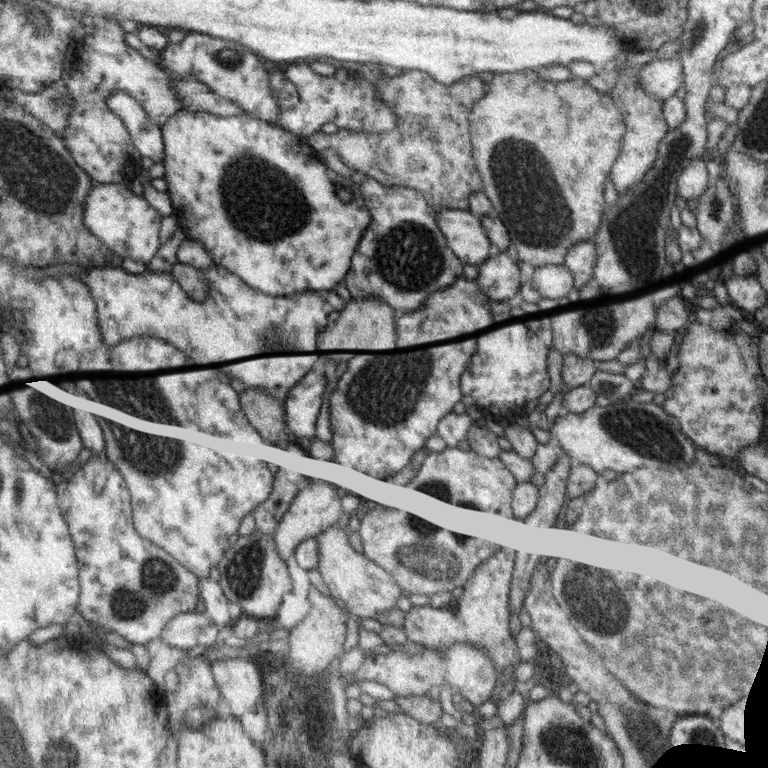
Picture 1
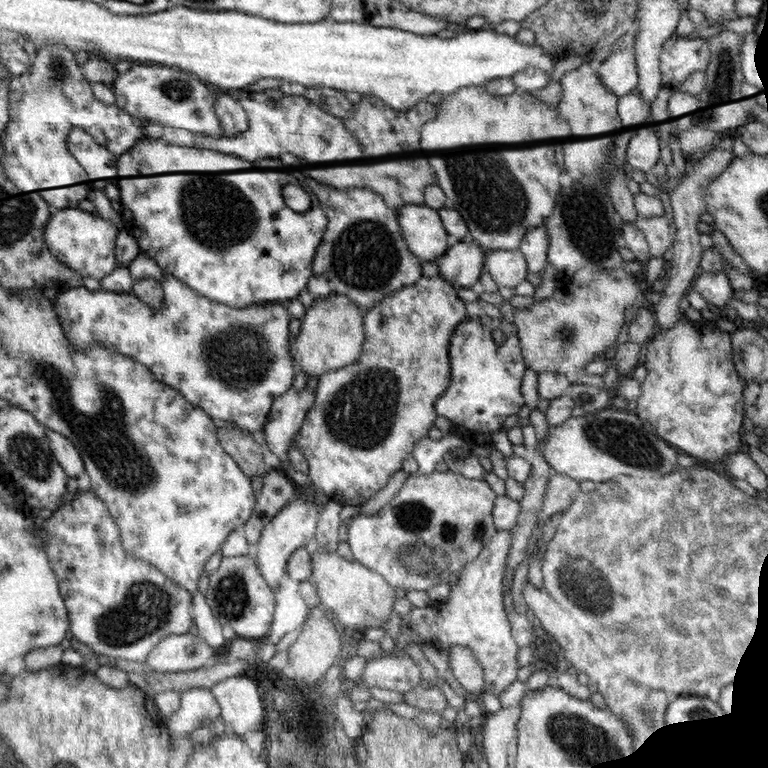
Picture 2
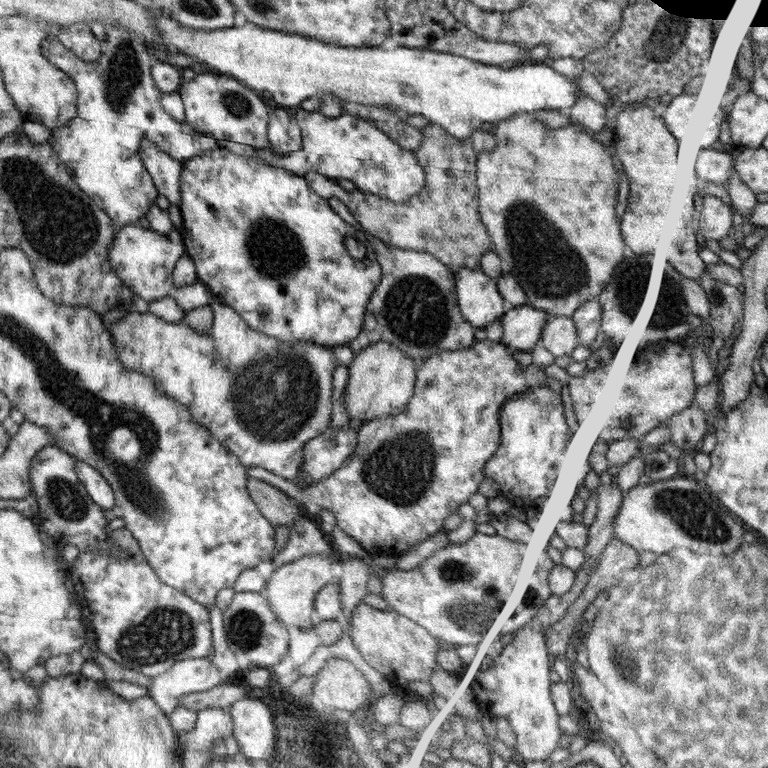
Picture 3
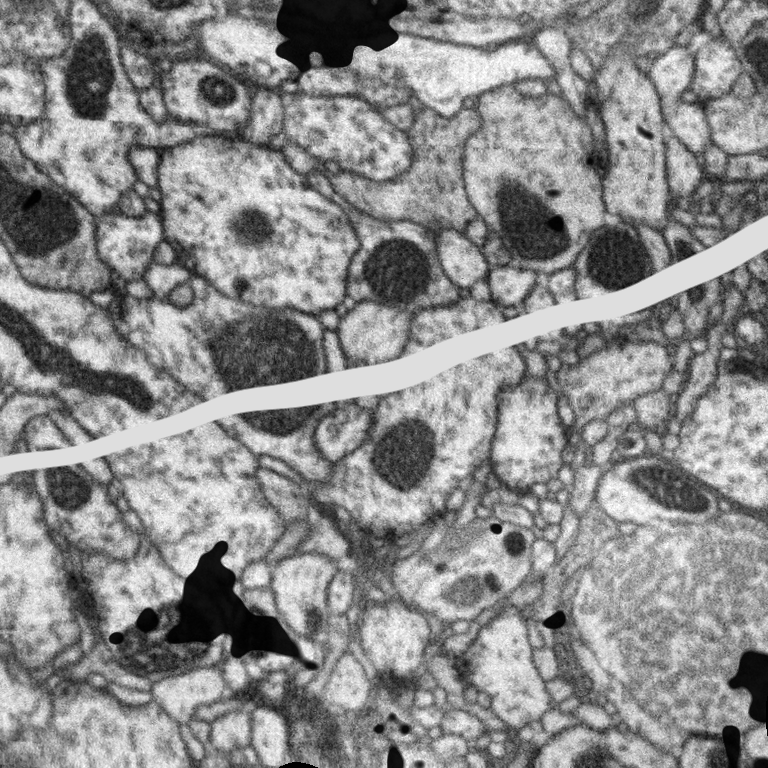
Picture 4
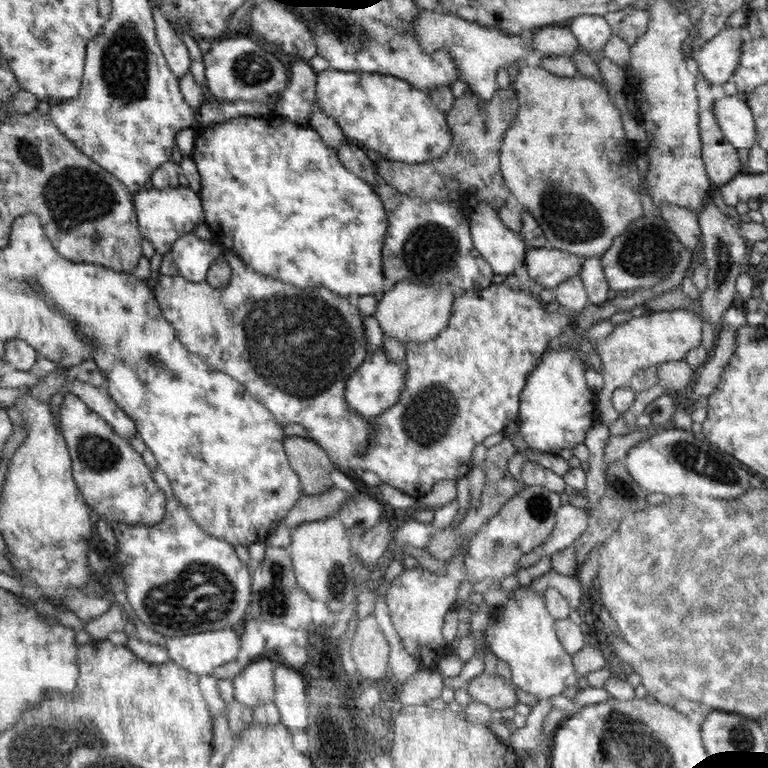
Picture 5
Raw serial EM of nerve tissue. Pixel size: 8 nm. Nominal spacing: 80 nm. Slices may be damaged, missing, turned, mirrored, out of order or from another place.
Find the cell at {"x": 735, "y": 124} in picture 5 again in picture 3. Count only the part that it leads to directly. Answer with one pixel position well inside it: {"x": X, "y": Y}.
{"x": 713, "y": 166}

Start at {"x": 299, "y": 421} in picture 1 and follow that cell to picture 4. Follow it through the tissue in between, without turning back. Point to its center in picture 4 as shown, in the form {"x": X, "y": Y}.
{"x": 342, "y": 432}

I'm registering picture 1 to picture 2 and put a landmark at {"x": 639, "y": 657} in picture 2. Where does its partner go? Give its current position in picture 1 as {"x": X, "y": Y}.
{"x": 645, "y": 677}

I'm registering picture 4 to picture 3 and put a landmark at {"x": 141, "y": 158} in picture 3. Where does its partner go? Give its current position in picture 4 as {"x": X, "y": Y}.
{"x": 114, "y": 148}

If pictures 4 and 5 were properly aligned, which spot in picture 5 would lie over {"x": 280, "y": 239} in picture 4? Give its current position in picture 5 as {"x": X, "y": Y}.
{"x": 315, "y": 222}

